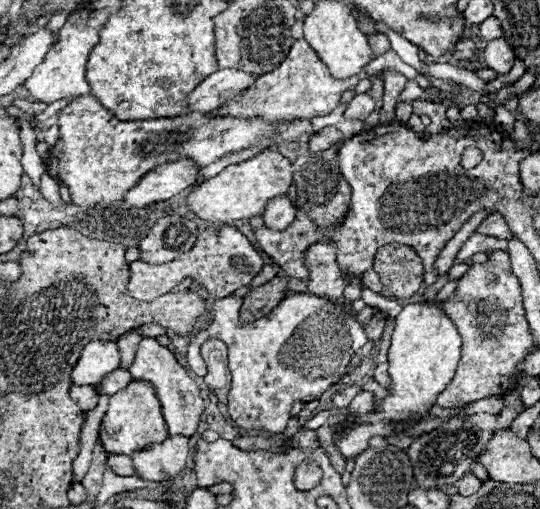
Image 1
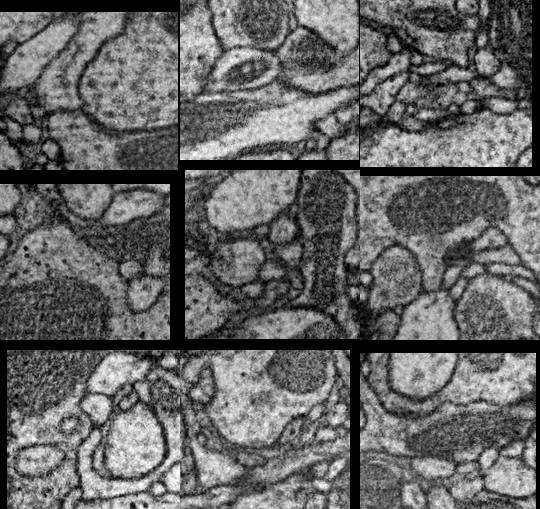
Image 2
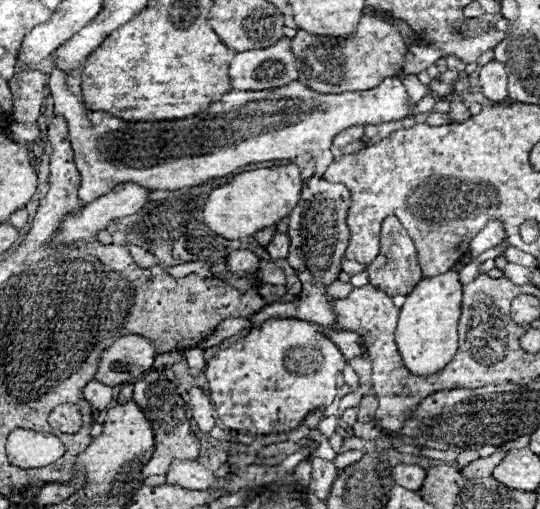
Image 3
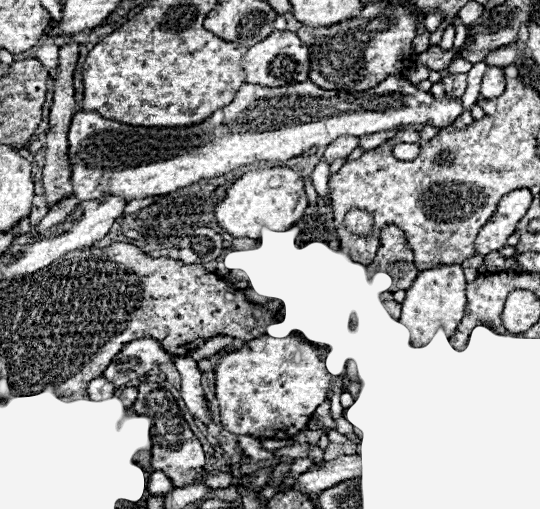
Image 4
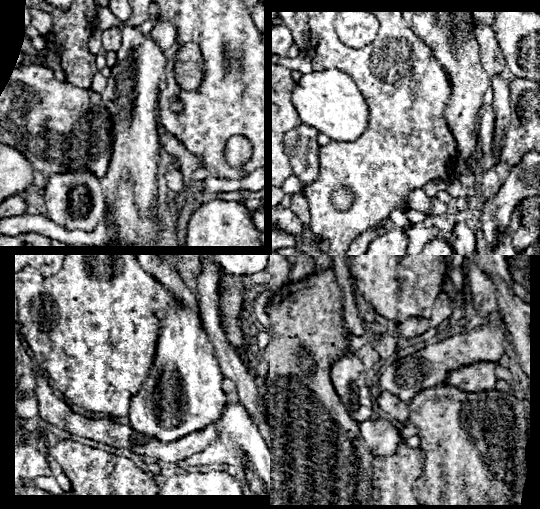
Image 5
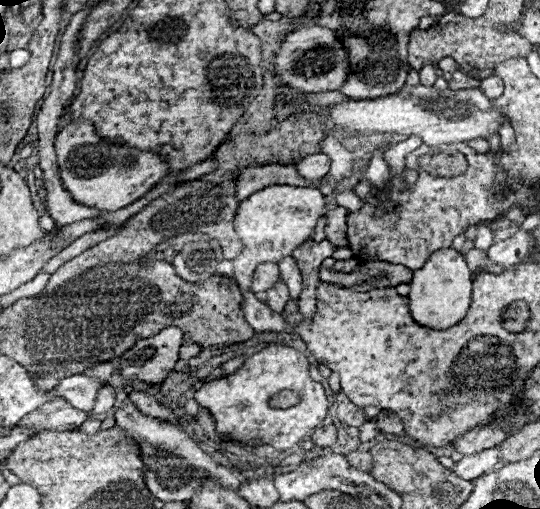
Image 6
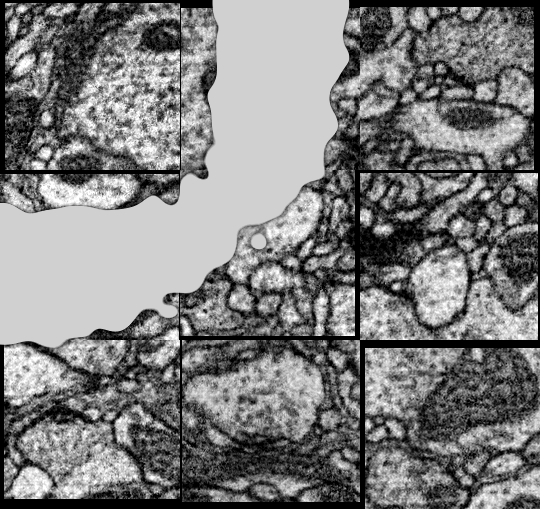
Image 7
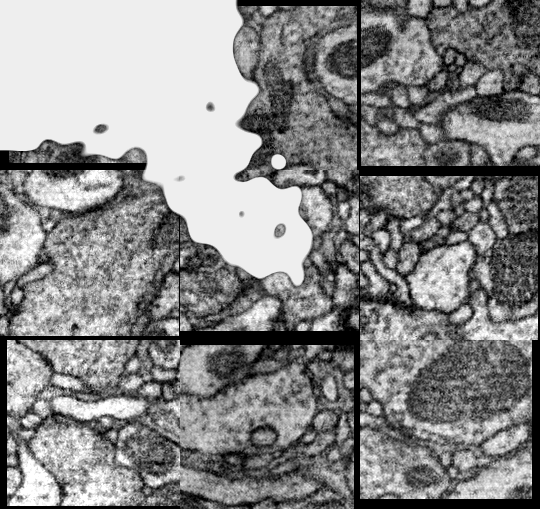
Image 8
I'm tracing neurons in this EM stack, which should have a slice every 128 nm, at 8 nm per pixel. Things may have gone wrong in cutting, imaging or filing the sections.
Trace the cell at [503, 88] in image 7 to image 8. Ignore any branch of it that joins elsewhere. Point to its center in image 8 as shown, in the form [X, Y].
[531, 83]

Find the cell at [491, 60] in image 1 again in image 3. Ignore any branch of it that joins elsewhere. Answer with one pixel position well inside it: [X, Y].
[494, 84]

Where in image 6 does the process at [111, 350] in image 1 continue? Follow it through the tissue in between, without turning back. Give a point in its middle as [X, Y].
[151, 360]

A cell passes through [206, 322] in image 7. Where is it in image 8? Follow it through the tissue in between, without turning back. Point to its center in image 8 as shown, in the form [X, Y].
[206, 294]

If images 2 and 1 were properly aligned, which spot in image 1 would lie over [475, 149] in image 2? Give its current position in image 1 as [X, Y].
[483, 152]

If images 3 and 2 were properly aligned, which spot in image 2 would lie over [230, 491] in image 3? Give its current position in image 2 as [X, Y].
[220, 501]

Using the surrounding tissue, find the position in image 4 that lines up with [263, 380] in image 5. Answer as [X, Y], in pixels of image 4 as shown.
[128, 247]

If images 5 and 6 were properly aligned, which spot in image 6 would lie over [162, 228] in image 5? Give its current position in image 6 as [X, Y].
[278, 151]

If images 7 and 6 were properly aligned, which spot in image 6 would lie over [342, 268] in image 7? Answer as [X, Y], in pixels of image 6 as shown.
[347, 272]

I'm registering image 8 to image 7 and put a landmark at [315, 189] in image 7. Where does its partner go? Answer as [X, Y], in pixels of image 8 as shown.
[319, 184]

